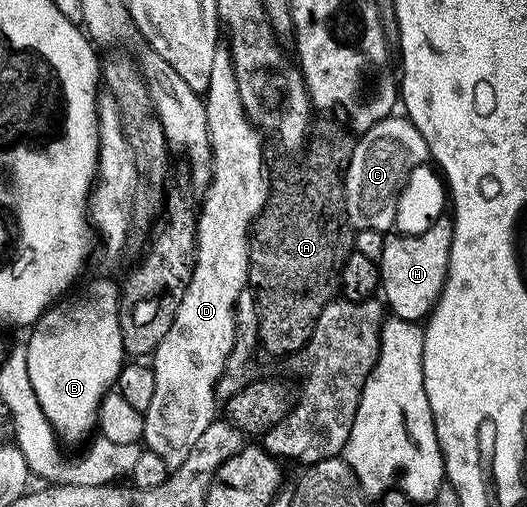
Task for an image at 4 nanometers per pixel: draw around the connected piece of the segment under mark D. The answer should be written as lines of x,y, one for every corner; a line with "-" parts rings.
226,46
217,47
213,53
213,73
209,73
205,104
211,147
211,180
204,190
205,199
201,201
196,218
193,275
186,286
181,305
174,314
169,332
165,333
164,340
151,357
155,388
143,417
144,446
161,457
170,470
175,470
185,461
205,429
216,420
218,402
215,386
227,367
228,355
235,340
234,306
240,293
248,286
250,228
256,216
267,206
271,188
270,181
265,177
264,140
241,105
241,93
231,64
231,53

